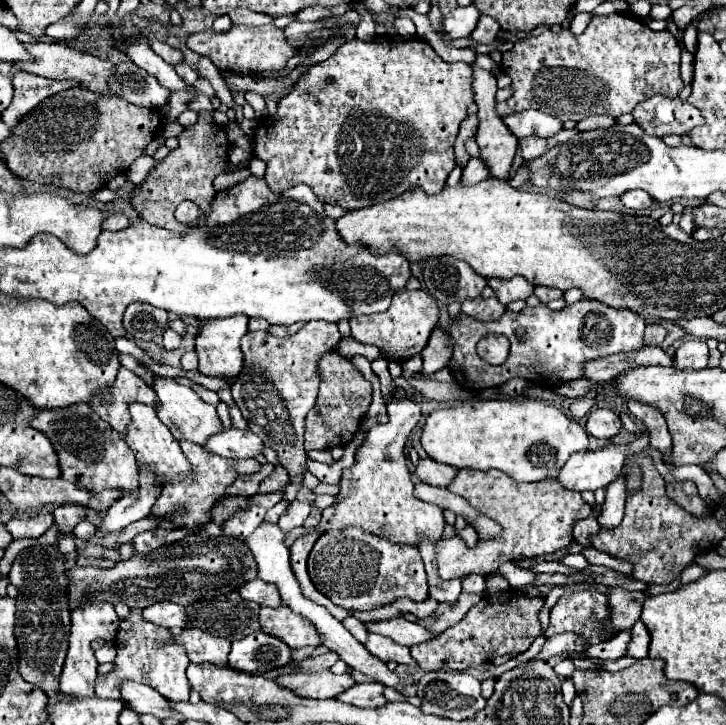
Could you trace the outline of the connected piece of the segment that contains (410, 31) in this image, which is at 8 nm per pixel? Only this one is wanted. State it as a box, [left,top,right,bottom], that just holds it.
[396,17,416,37]

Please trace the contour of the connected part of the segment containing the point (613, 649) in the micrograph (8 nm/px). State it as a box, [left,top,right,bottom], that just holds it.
[584,631,630,659]

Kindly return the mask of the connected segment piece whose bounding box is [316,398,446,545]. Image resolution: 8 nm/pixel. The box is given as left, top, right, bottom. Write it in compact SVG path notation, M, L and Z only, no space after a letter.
M394 398L387 403L387 408L388 423L378 423L366 433L364 443L356 451L356 463L342 473L336 503L324 509L322 521L316 529L330 531L358 525L368 533L390 539L392 543L418 545L422 535L438 541L446 525L442 509L414 497L414 483L404 455L404 443L422 417L420 403L409 398Z

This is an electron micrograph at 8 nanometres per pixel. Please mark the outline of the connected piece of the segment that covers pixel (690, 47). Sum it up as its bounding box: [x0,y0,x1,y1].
[683,15,700,54]

